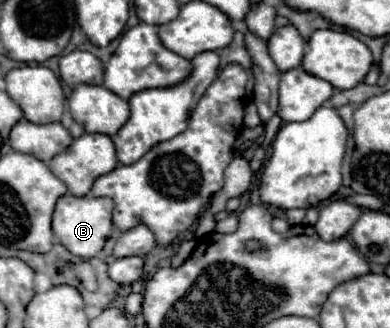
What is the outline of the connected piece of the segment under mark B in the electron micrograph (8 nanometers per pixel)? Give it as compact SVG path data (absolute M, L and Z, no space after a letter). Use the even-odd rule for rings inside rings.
M65 194L59 198L53 212L53 232L71 254L85 260L93 258L103 250L105 240L111 236L111 230L113 230L111 212L113 212L111 198L95 198L95 196L77 198L73 194Z

